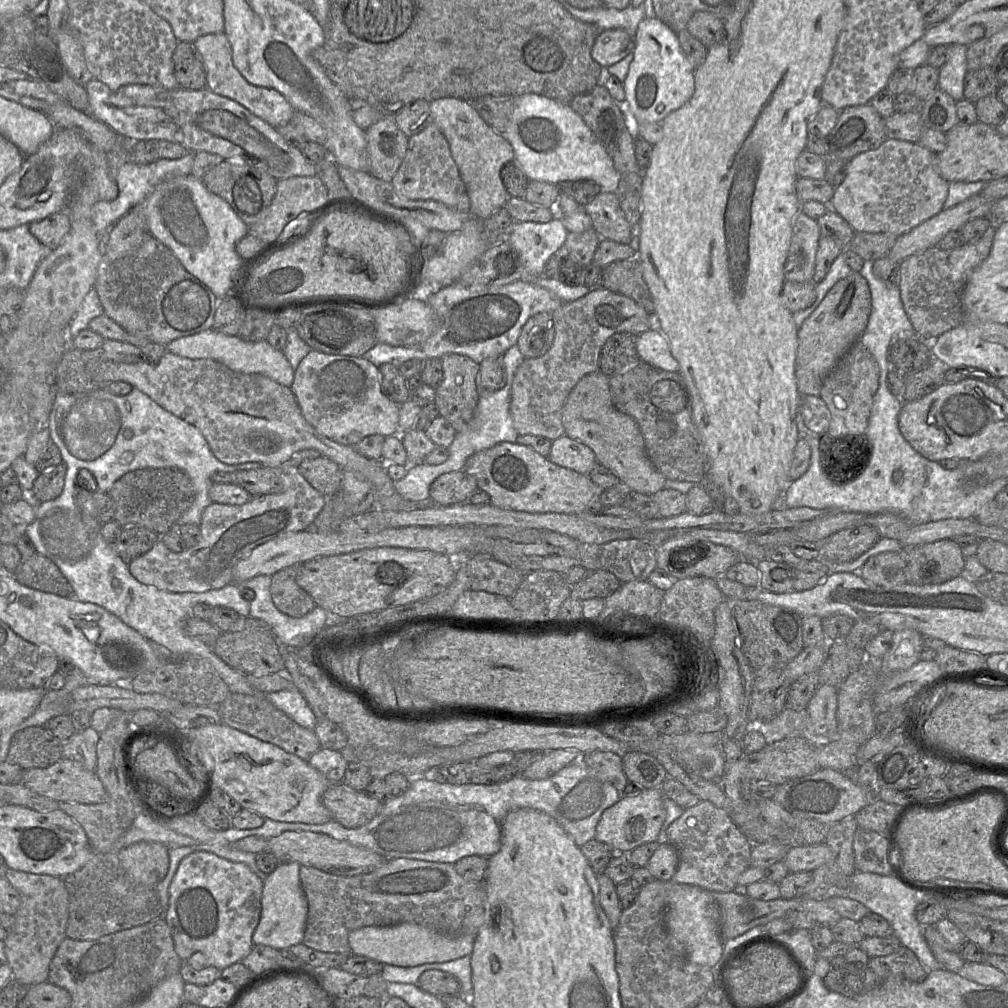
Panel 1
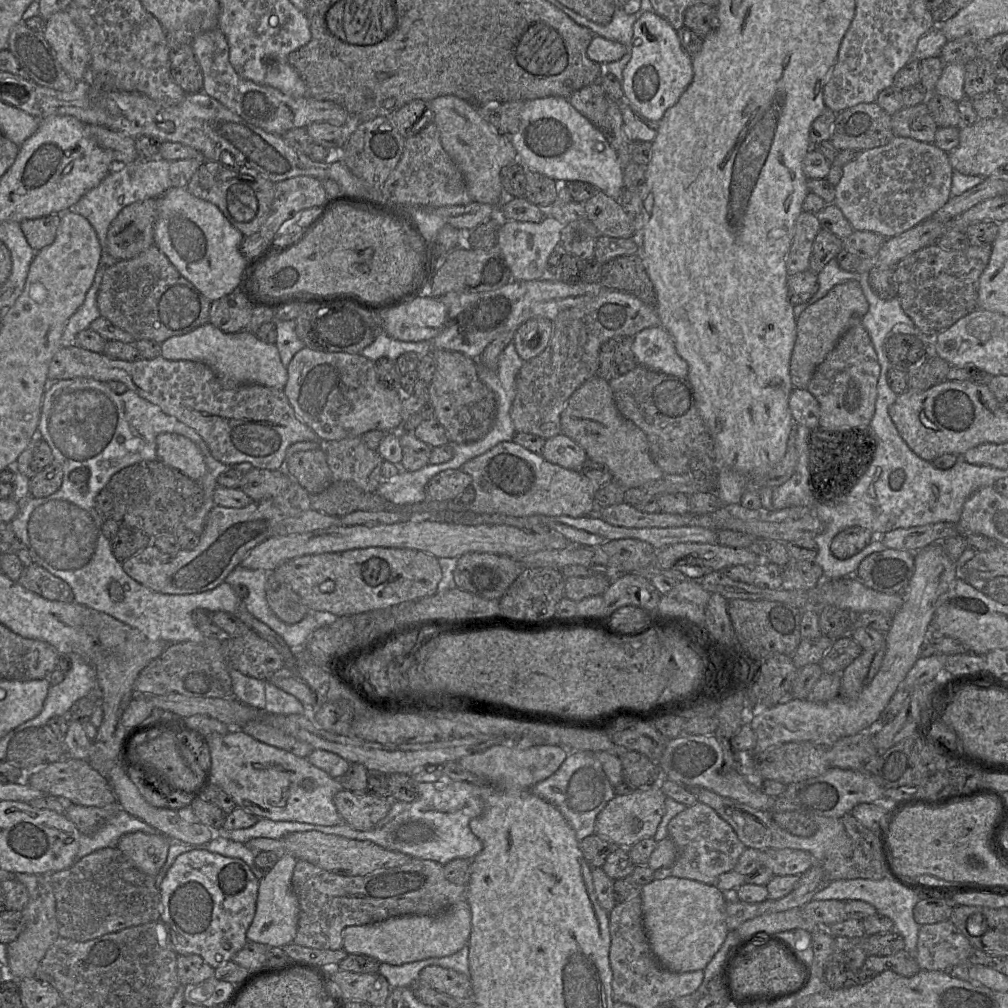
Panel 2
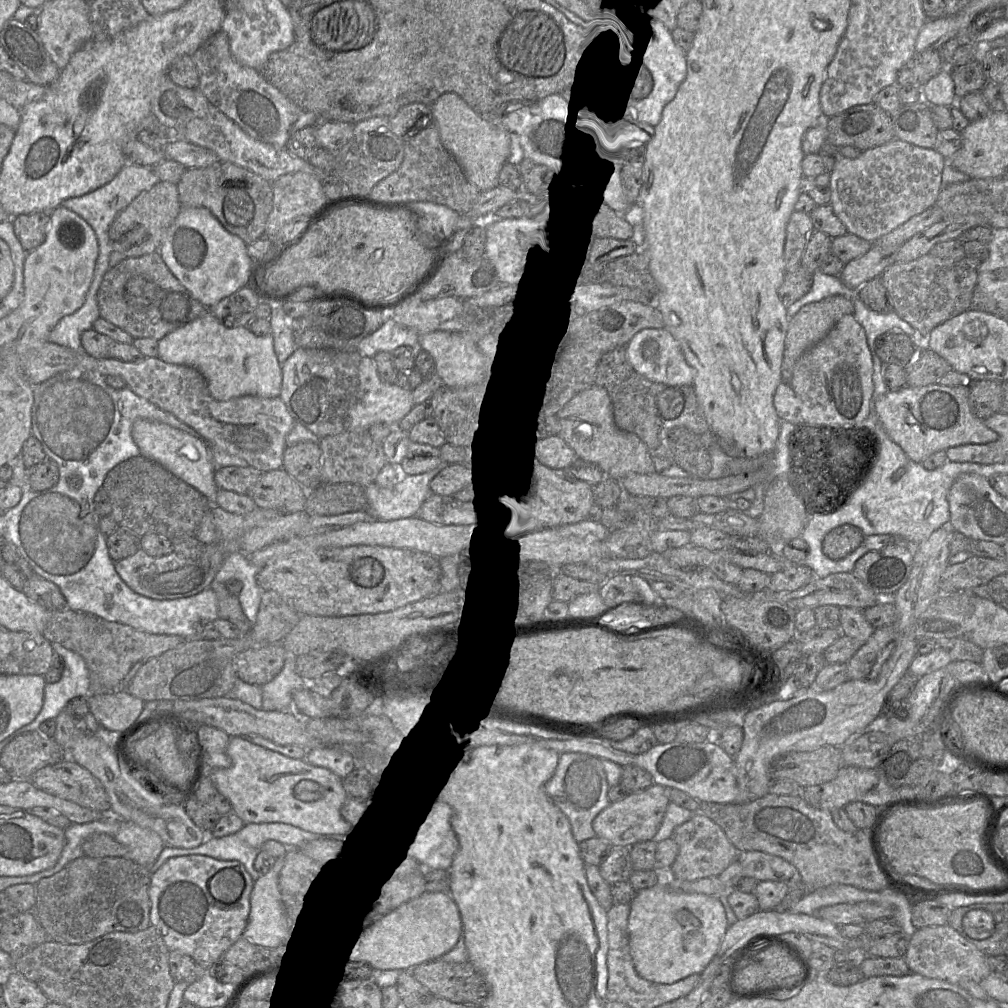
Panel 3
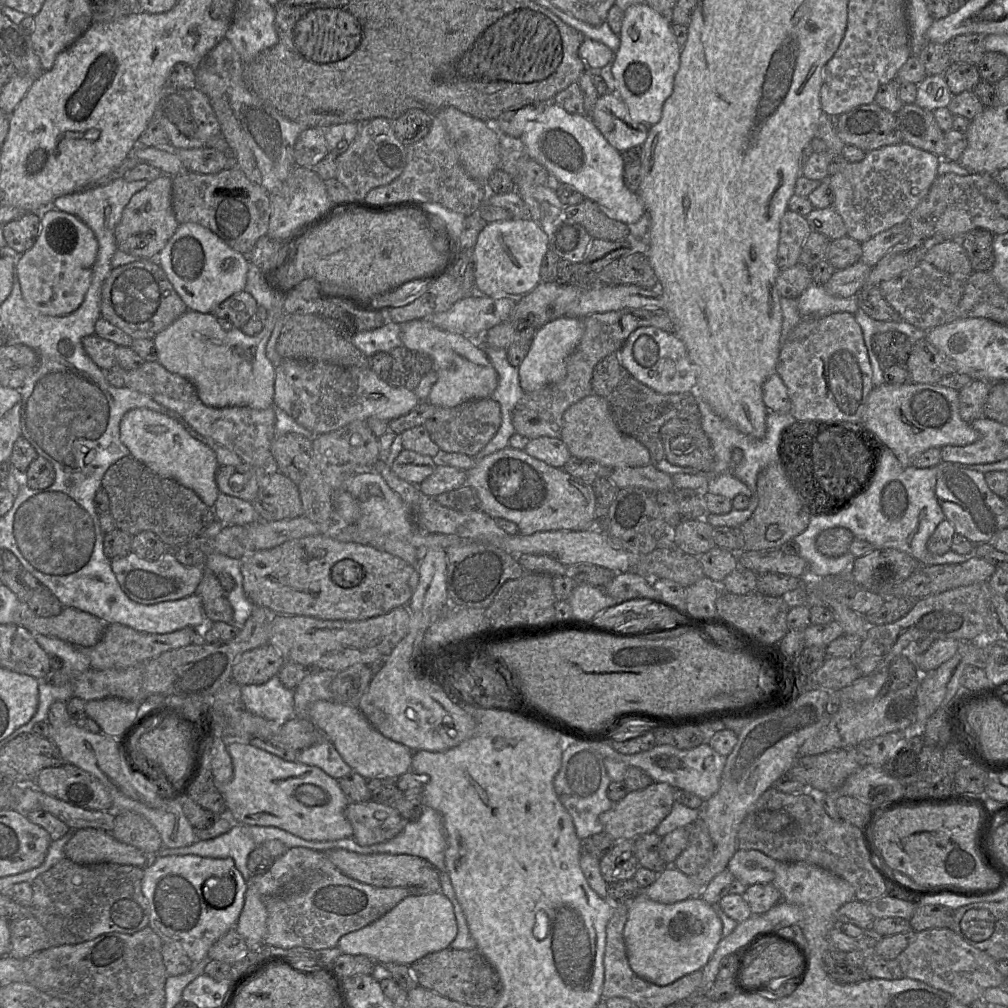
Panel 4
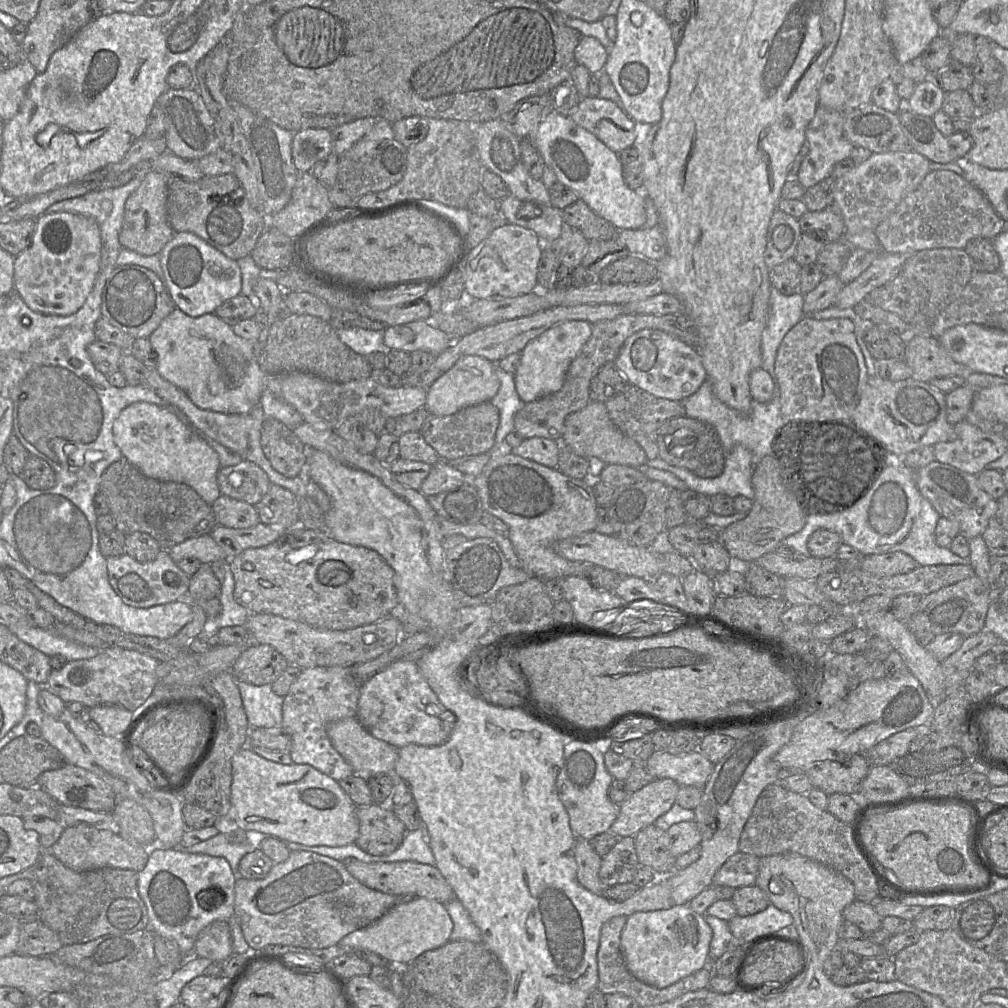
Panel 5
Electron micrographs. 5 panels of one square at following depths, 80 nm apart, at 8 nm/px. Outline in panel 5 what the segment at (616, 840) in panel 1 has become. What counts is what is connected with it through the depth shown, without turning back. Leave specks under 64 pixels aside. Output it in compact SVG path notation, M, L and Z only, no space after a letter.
M654 778L640 790L631 793L619 806L619 815L608 831L618 837L635 836L641 829L651 825L665 814L676 802L681 785L671 778Z

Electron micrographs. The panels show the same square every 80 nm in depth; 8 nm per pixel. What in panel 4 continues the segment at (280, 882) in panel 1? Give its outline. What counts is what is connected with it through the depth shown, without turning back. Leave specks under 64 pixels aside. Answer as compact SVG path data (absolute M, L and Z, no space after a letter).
M248 888L236 929L244 938L249 951L259 951L267 932L267 910L257 888Z

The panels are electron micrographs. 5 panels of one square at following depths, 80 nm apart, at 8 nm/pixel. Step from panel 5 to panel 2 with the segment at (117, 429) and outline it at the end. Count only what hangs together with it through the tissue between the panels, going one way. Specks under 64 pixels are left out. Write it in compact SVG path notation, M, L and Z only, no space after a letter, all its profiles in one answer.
M161 433L156 437L157 460L173 467L195 482L206 472L204 457L189 438L176 433Z

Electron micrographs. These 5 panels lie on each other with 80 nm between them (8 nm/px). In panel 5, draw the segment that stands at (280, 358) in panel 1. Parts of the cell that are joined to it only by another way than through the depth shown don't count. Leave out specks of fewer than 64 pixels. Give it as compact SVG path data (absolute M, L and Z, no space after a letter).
M175 308L148 337L158 356L157 371L184 391L199 408L224 414L247 414L259 404L268 376L257 359L255 341L236 335L215 313L191 317Z

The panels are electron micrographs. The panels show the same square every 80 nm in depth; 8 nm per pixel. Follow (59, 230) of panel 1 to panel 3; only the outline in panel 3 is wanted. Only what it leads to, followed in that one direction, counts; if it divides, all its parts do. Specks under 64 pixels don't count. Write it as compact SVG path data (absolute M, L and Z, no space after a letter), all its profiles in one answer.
M49 212L23 214L10 219L14 233L26 252L35 250L44 242L50 221Z

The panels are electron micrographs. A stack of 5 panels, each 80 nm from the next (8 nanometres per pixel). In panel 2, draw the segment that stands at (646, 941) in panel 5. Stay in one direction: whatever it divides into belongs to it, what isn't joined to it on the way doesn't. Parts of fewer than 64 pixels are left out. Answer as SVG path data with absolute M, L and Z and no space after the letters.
M669 875L643 886L640 897L644 929L660 964L675 973L704 970L724 944L729 932L726 894L715 885Z

